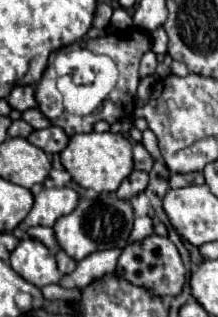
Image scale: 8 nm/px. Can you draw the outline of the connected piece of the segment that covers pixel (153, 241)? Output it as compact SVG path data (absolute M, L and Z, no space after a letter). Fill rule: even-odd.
M147 236L139 242L131 242L123 248L117 268L117 274L125 276L131 284L151 288L157 296L177 296L185 284L185 266L175 244L163 236Z

